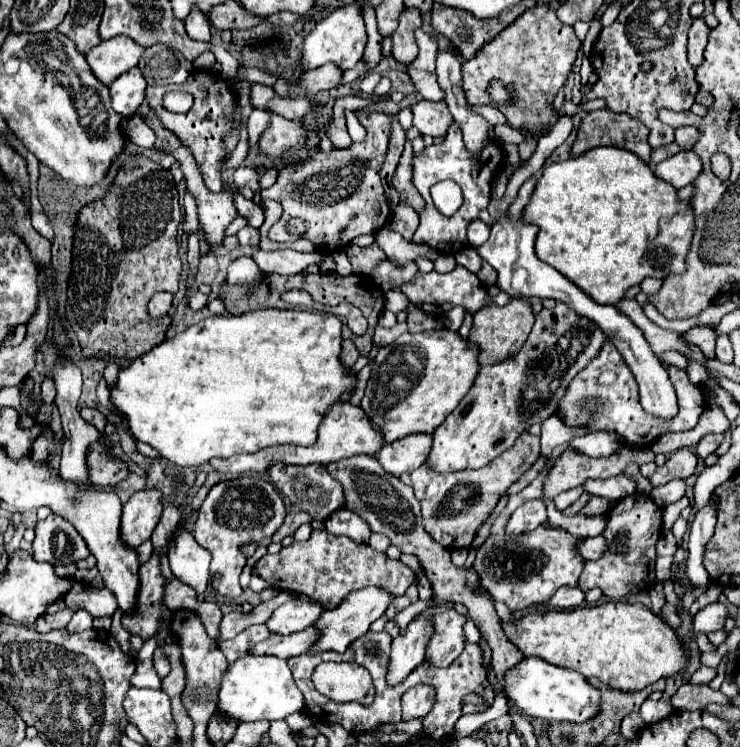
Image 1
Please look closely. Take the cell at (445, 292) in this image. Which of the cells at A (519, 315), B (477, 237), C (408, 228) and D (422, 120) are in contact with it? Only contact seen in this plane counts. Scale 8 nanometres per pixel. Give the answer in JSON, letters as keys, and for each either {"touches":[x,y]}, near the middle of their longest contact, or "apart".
{"A":{"touches":[480,308]},"B":"apart","C":"apart","D":"apart"}

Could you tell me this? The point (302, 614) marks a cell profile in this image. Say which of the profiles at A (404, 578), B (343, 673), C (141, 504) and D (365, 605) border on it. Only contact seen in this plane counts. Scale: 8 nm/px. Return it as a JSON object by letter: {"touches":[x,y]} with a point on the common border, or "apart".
{"A":{"touches":[319,603]},"B":"apart","C":"apart","D":{"touches":[318,618]}}

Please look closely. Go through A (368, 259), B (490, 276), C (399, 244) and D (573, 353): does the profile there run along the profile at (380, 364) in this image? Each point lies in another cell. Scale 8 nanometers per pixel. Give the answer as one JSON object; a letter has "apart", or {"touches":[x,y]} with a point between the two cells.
{"A":"apart","B":"apart","C":"apart","D":{"touches":[458,402]}}

